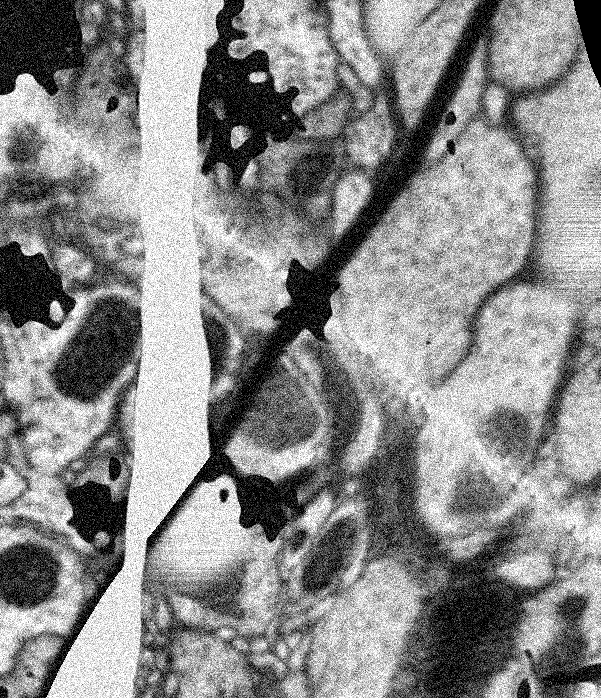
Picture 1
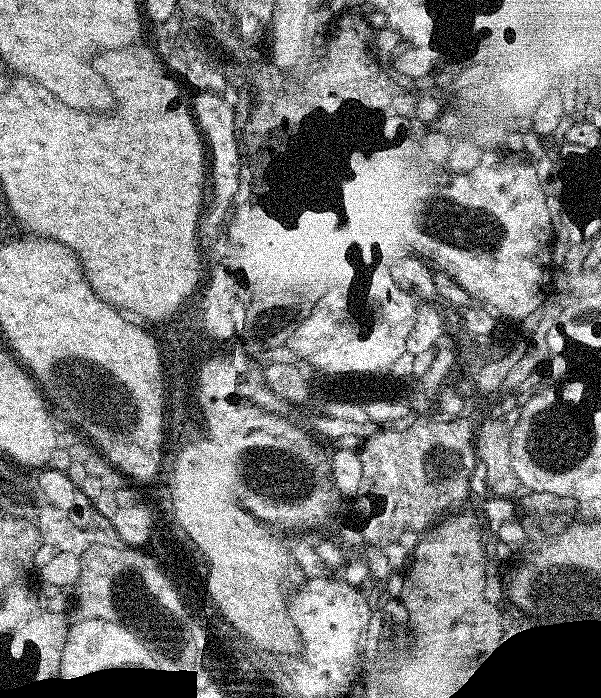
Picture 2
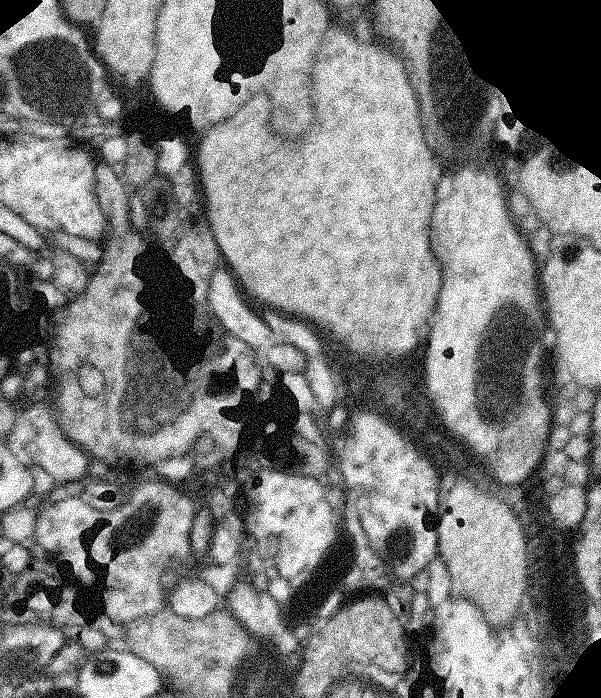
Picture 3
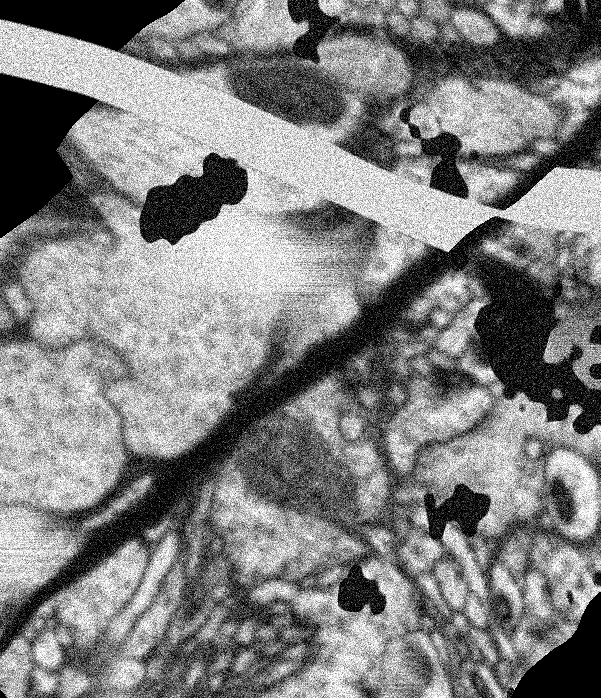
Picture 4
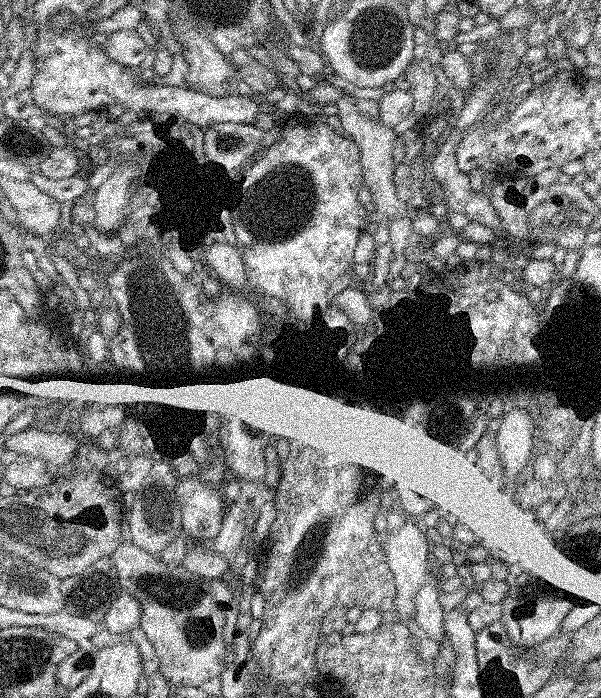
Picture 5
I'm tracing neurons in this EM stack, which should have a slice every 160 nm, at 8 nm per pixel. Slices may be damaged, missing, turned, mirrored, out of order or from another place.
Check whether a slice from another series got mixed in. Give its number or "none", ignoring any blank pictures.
5

